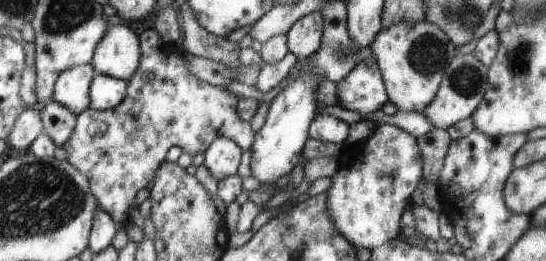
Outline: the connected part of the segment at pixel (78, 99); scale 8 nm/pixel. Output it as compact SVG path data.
M91 64L64 70L53 87L52 99L69 107L74 115L80 115L80 112L86 111L90 105L89 87L95 74Z

